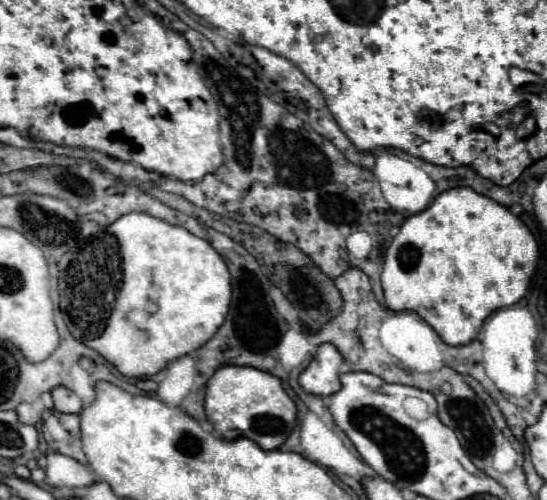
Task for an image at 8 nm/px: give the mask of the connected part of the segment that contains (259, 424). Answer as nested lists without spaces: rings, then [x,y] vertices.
[[[221,365],[207,381],[205,415],[223,439],[231,441],[237,437],[247,437],[261,449],[271,451],[279,449],[295,429],[297,405],[283,389],[281,379],[273,373],[255,367]]]

